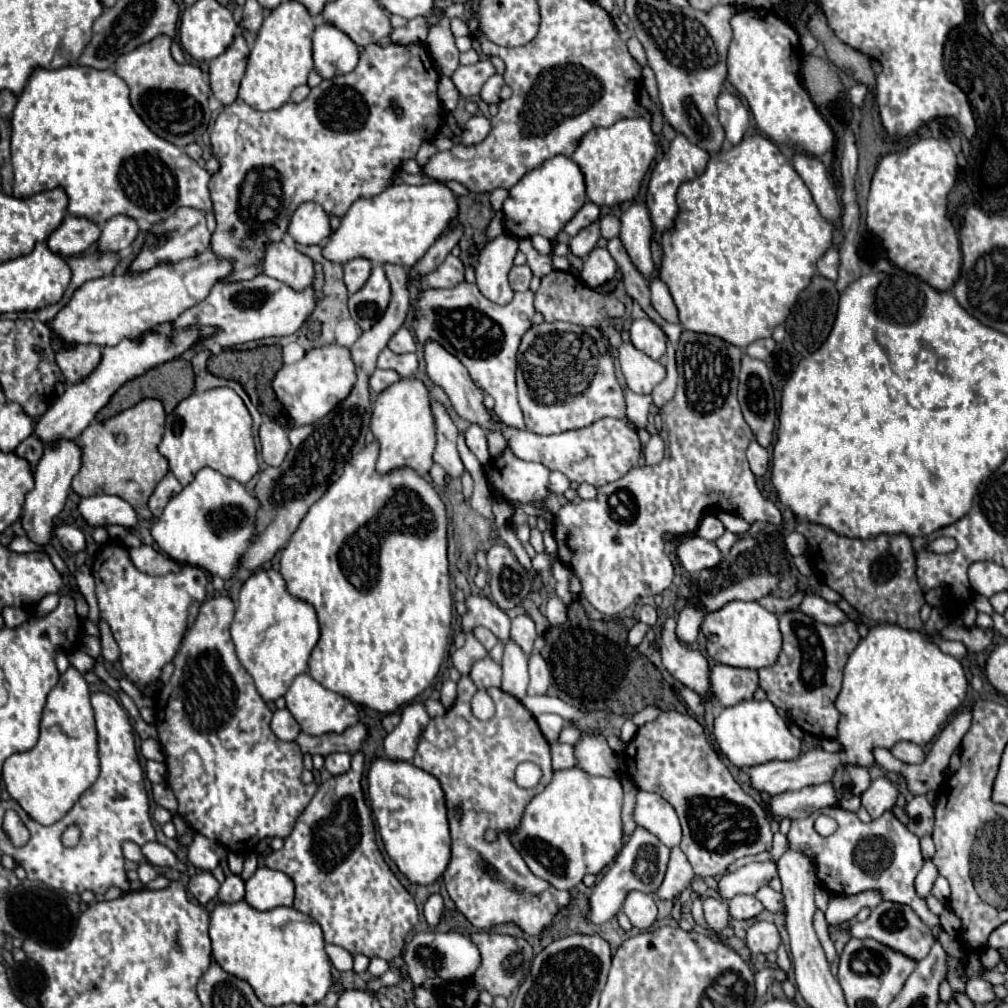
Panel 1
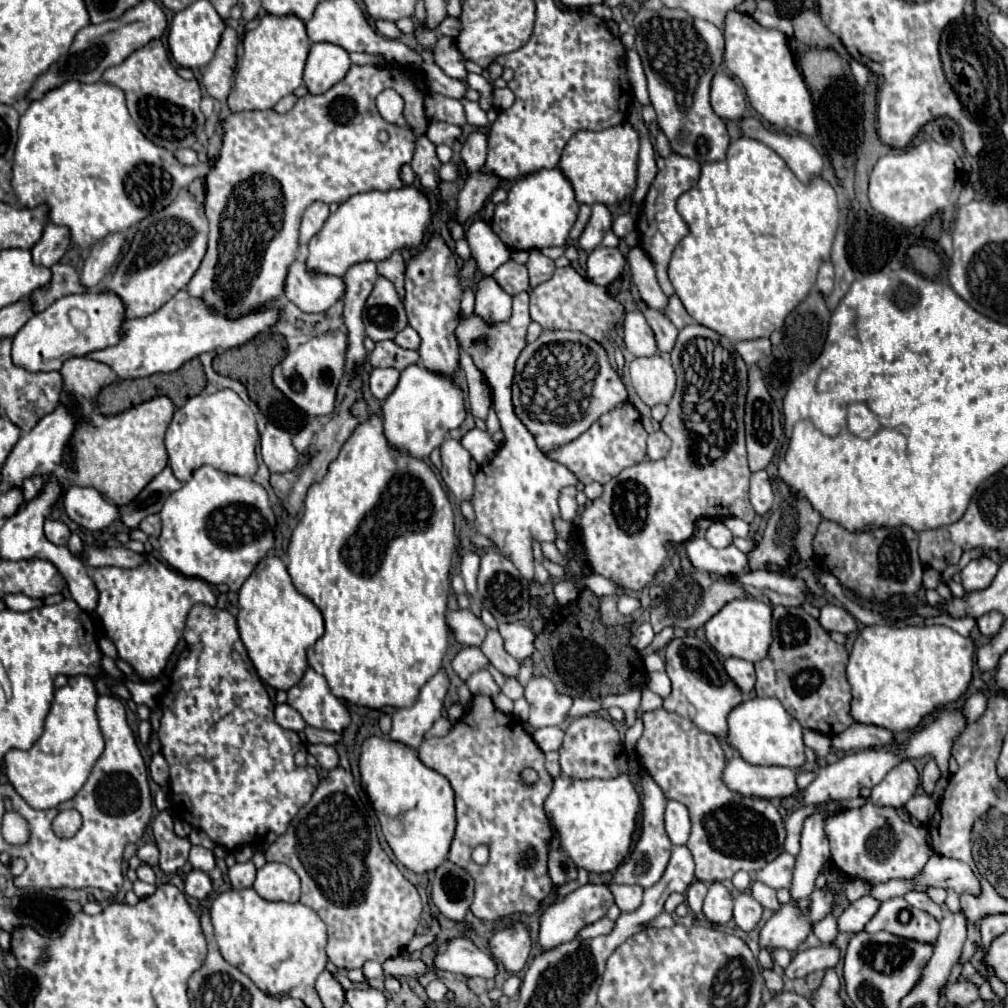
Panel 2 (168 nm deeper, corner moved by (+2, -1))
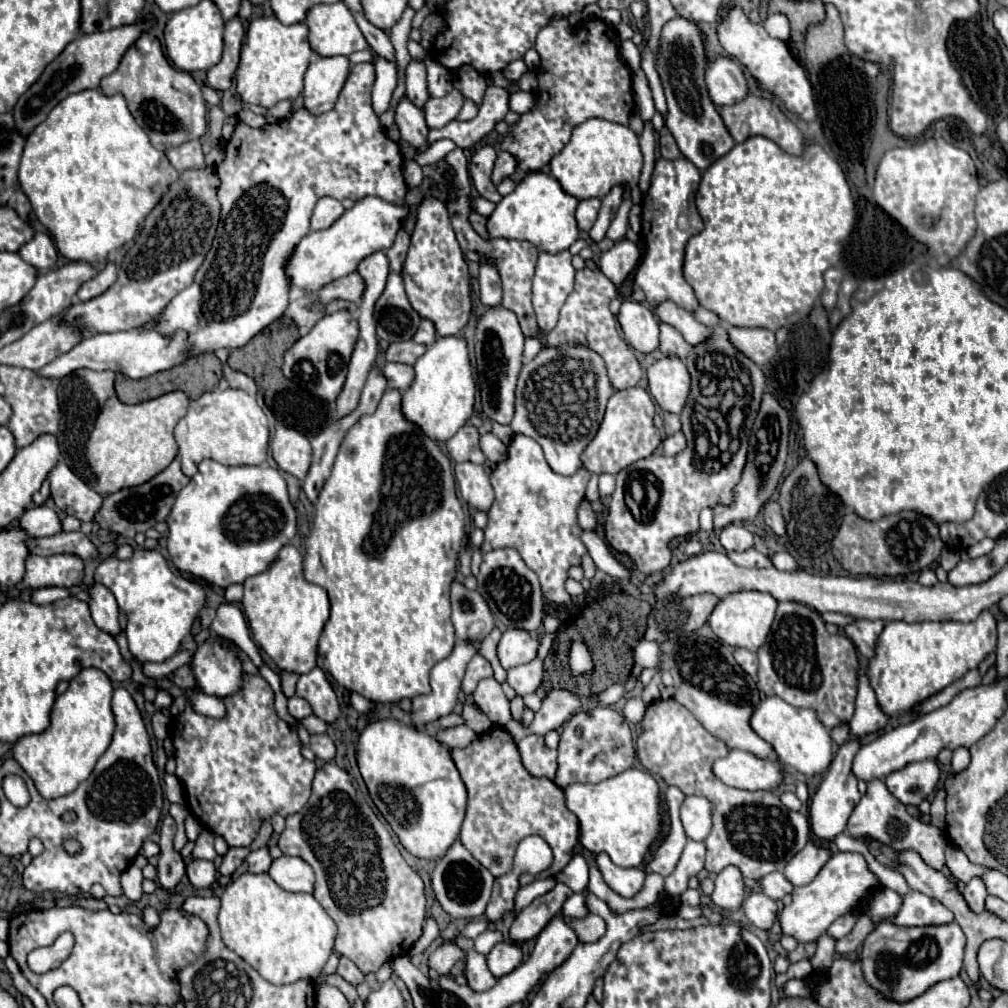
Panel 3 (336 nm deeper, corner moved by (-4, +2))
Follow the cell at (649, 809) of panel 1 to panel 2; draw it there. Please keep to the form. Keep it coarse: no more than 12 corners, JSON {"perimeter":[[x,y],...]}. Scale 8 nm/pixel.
{"perimeter":[[667,801],[665,831],[673,845],[689,837],[685,805]]}

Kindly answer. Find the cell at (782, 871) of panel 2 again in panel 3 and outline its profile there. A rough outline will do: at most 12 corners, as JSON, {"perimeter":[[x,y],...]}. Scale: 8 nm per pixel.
{"perimeter":[[809,842],[785,866],[793,886],[809,884],[831,850]]}

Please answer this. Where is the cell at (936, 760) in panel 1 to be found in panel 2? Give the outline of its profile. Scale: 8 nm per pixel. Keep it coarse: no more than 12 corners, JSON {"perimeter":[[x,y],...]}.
{"perimeter":[[985,693],[971,695],[961,713],[967,723],[977,721],[987,705]]}

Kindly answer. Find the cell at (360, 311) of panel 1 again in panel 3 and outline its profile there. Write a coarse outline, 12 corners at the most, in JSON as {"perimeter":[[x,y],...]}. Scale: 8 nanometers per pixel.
{"perimeter":[[391,272],[375,304],[377,336],[411,340],[421,316]]}

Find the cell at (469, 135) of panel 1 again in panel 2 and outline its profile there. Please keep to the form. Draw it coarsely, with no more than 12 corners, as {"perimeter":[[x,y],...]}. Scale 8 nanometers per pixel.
{"perimeter":[[473,131],[461,149],[467,171],[483,167],[487,137]]}

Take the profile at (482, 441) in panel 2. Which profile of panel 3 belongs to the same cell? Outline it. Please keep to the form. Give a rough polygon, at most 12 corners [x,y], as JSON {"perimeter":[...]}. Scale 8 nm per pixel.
{"perimeter":[[495,434],[481,436],[481,450],[491,462],[507,458],[507,446]]}

